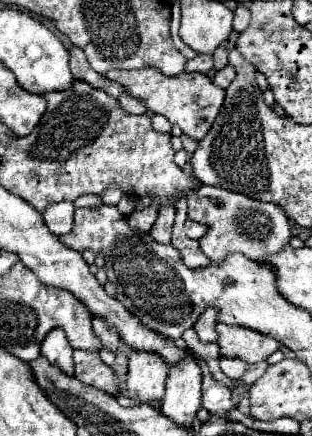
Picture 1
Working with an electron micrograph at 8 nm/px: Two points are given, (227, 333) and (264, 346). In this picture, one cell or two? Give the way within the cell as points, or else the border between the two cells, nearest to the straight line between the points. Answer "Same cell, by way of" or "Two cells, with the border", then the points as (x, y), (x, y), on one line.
Same cell, by way of (259, 351)

